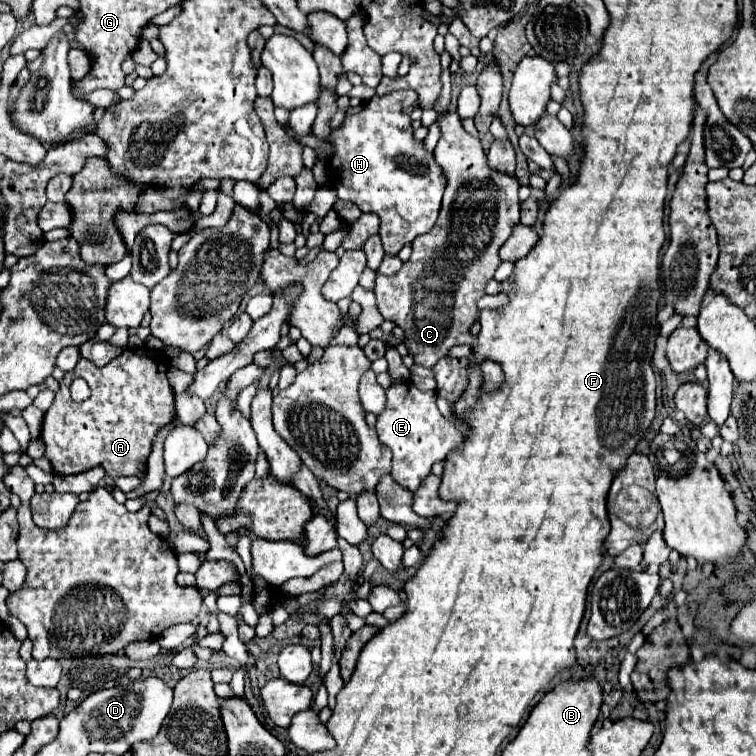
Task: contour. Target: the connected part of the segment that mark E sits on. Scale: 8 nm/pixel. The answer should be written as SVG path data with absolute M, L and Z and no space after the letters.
M404 382L400 386L390 386L386 390L386 398L386 410L376 422L378 440L394 454L392 478L402 488L414 492L430 474L434 462L444 460L452 450L462 446L464 434L438 412L434 390L420 392L416 386L412 386L412 382Z

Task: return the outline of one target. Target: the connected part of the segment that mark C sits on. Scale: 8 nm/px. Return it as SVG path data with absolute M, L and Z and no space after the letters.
M438 114L440 140L434 148L434 158L446 174L446 190L442 198L442 210L436 226L418 238L414 238L414 250L410 260L402 264L402 270L394 276L384 276L376 272L374 294L378 310L384 320L392 320L404 330L404 344L416 364L432 368L440 358L448 356L450 348L456 344L470 344L470 328L478 318L478 300L486 294L484 288L492 280L494 270L500 266L498 250L512 234L514 226L520 224L520 200L518 200L518 180L514 176L494 172L488 168L486 154L478 138L470 136L460 122L458 114Z

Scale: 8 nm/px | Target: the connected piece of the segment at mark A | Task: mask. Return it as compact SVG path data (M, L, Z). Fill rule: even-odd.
M124 348L120 356L116 356L102 368L94 366L88 358L80 358L76 368L72 372L66 372L54 396L52 406L44 414L44 426L40 438L46 446L44 456L50 460L54 472L60 476L68 476L68 474L80 474L94 466L100 466L112 478L142 476L146 472L146 460L152 448L154 434L162 424L170 420L174 412L174 392L170 388L166 372L168 372L166 356L150 348ZM76 376L84 378L92 390L90 398L84 402L76 402L70 396L70 384Z

